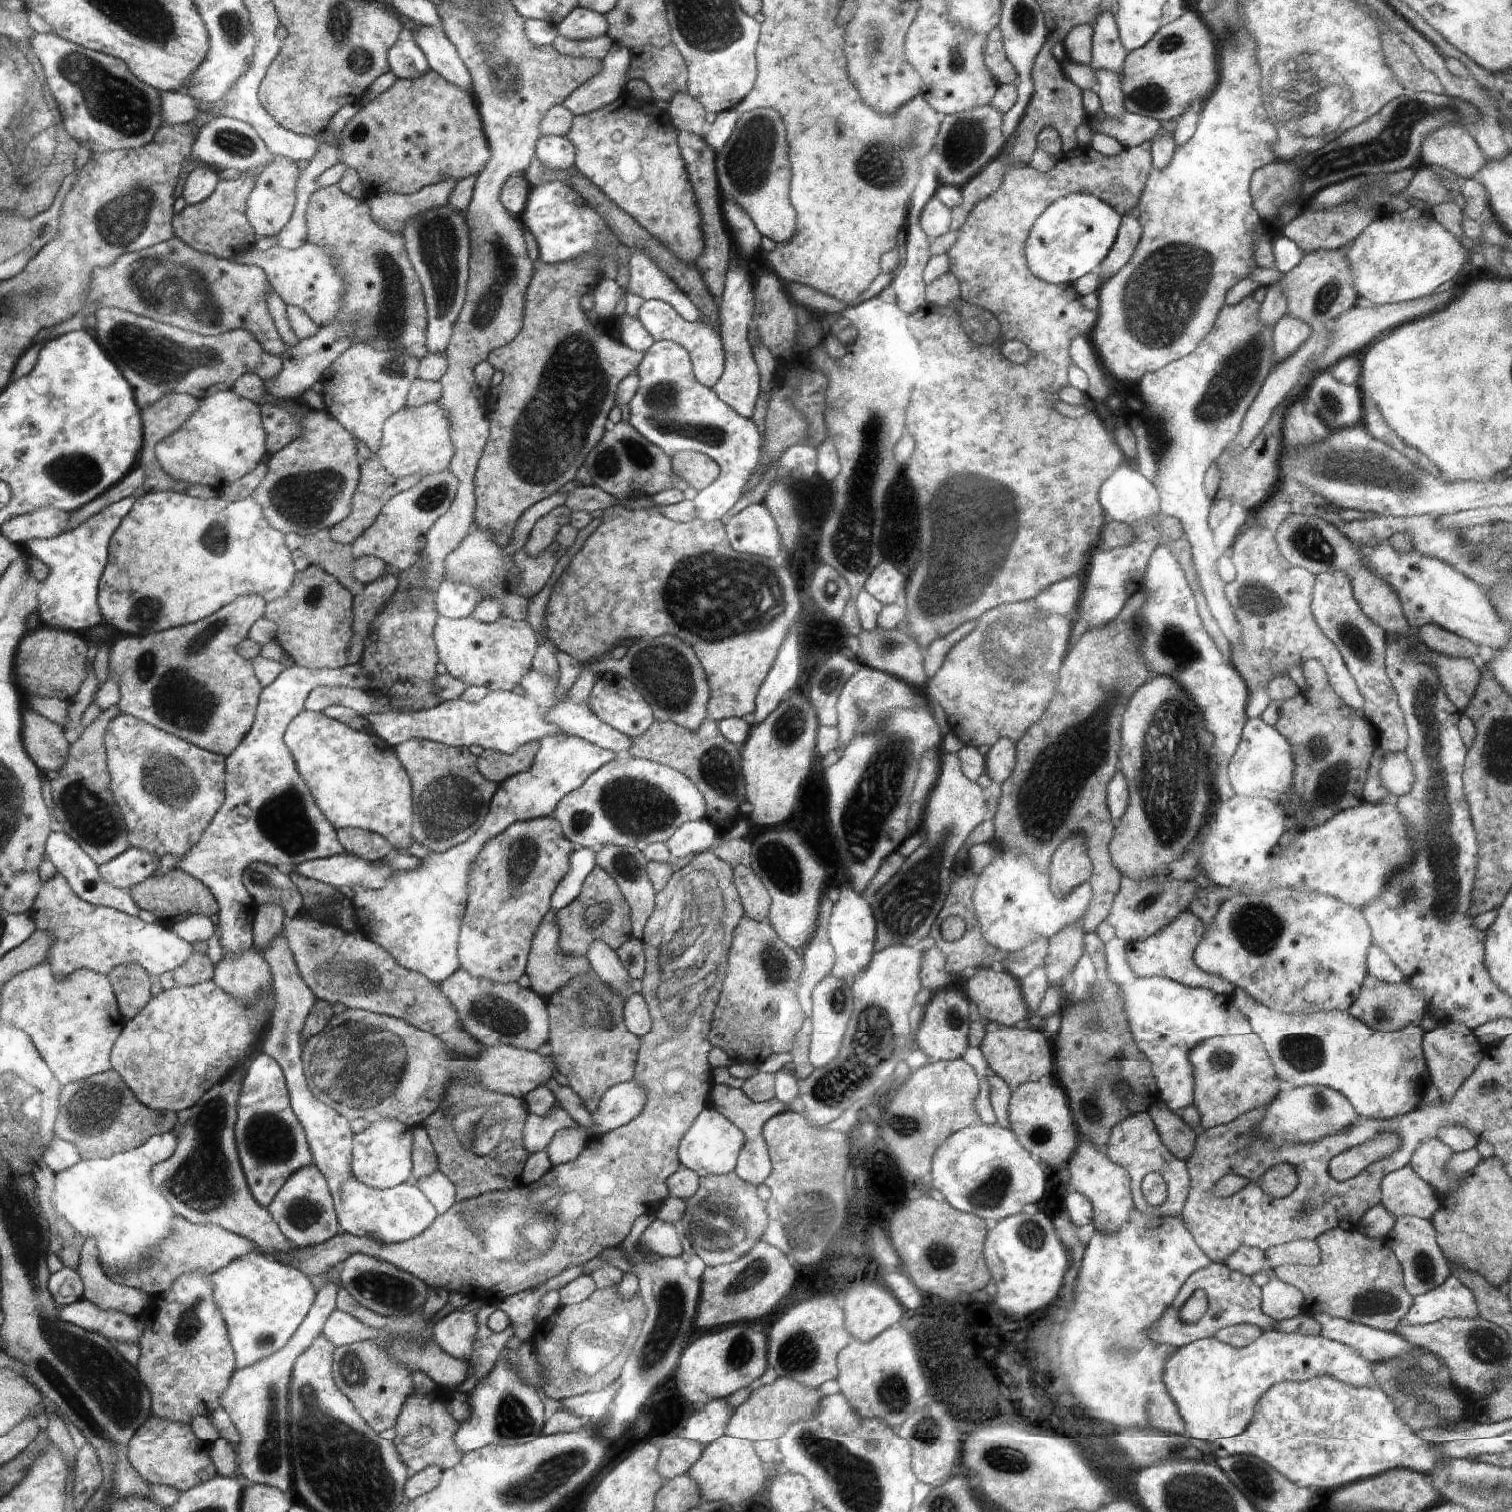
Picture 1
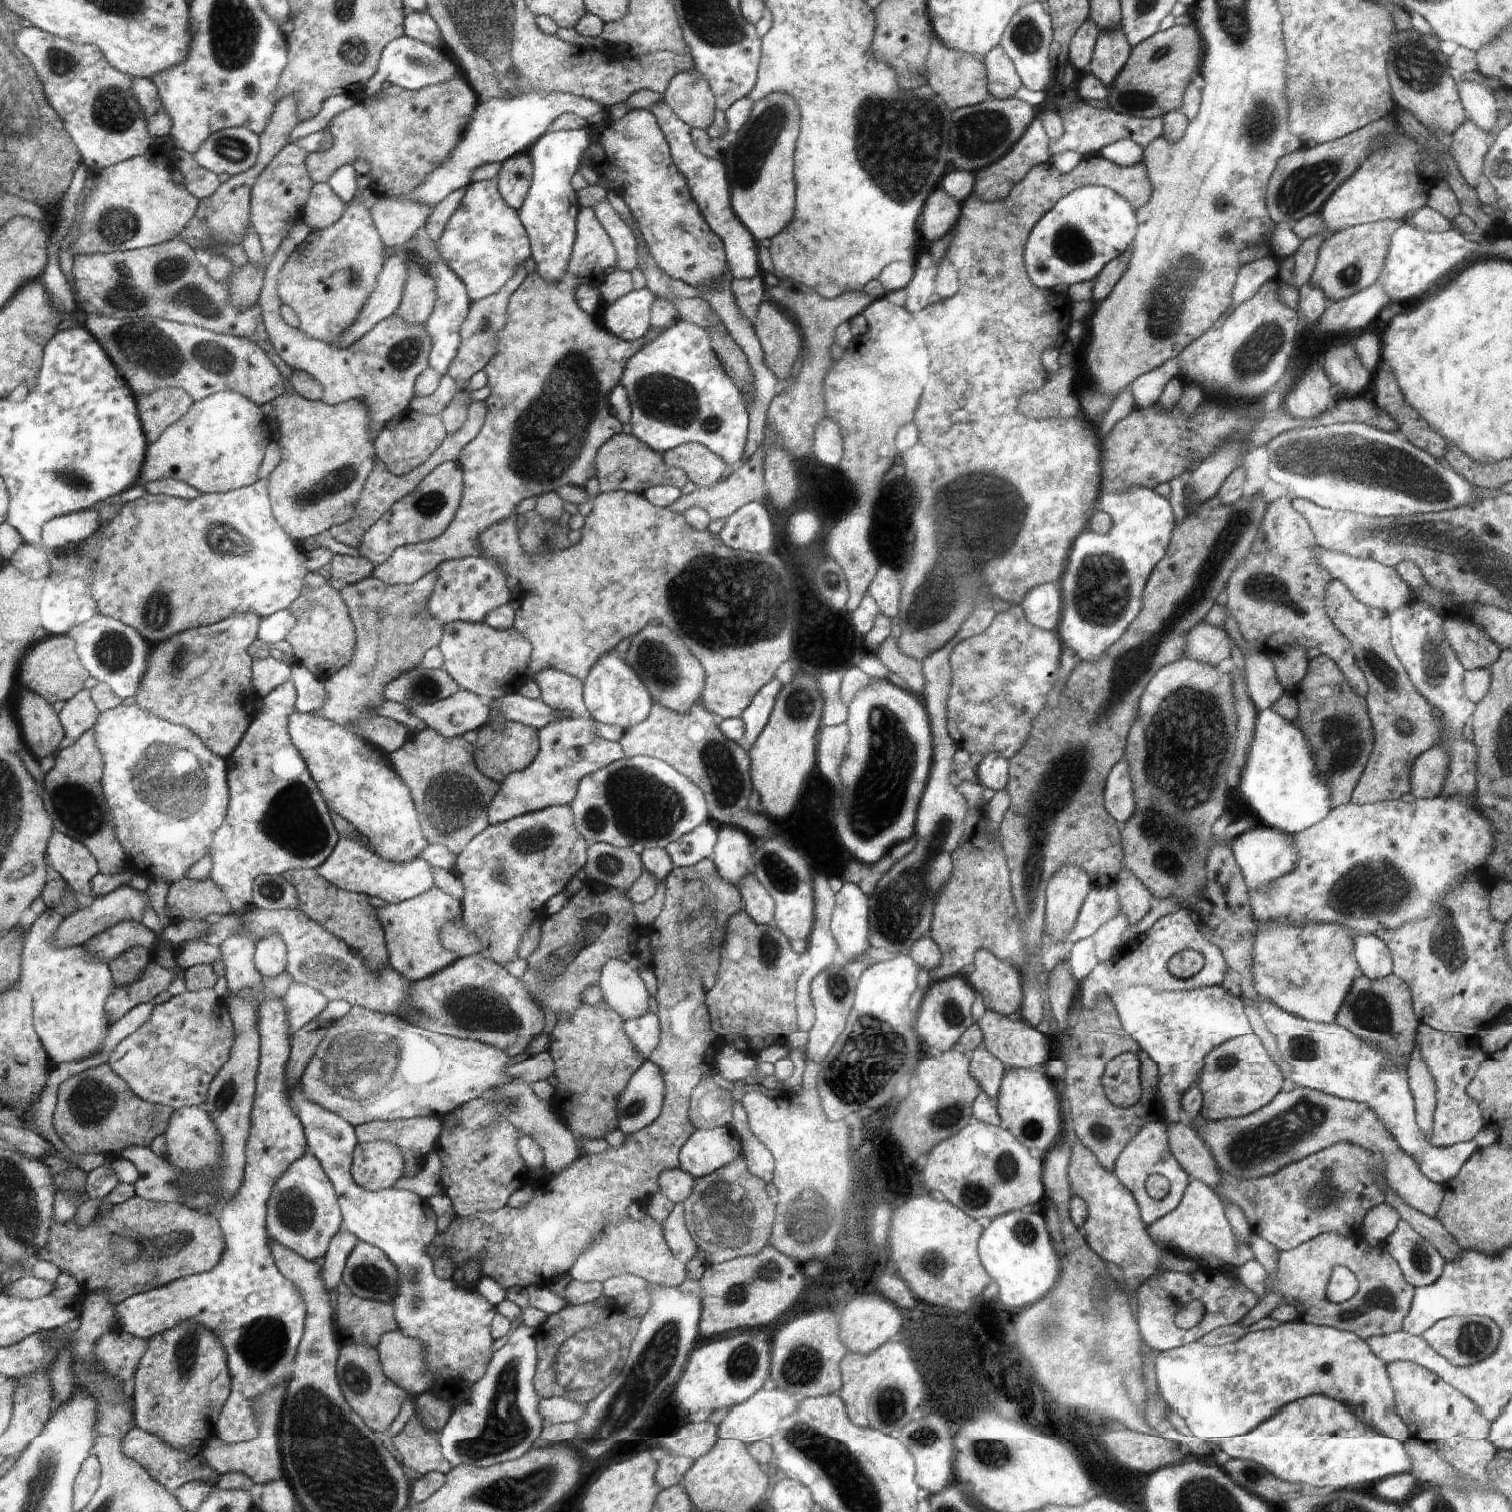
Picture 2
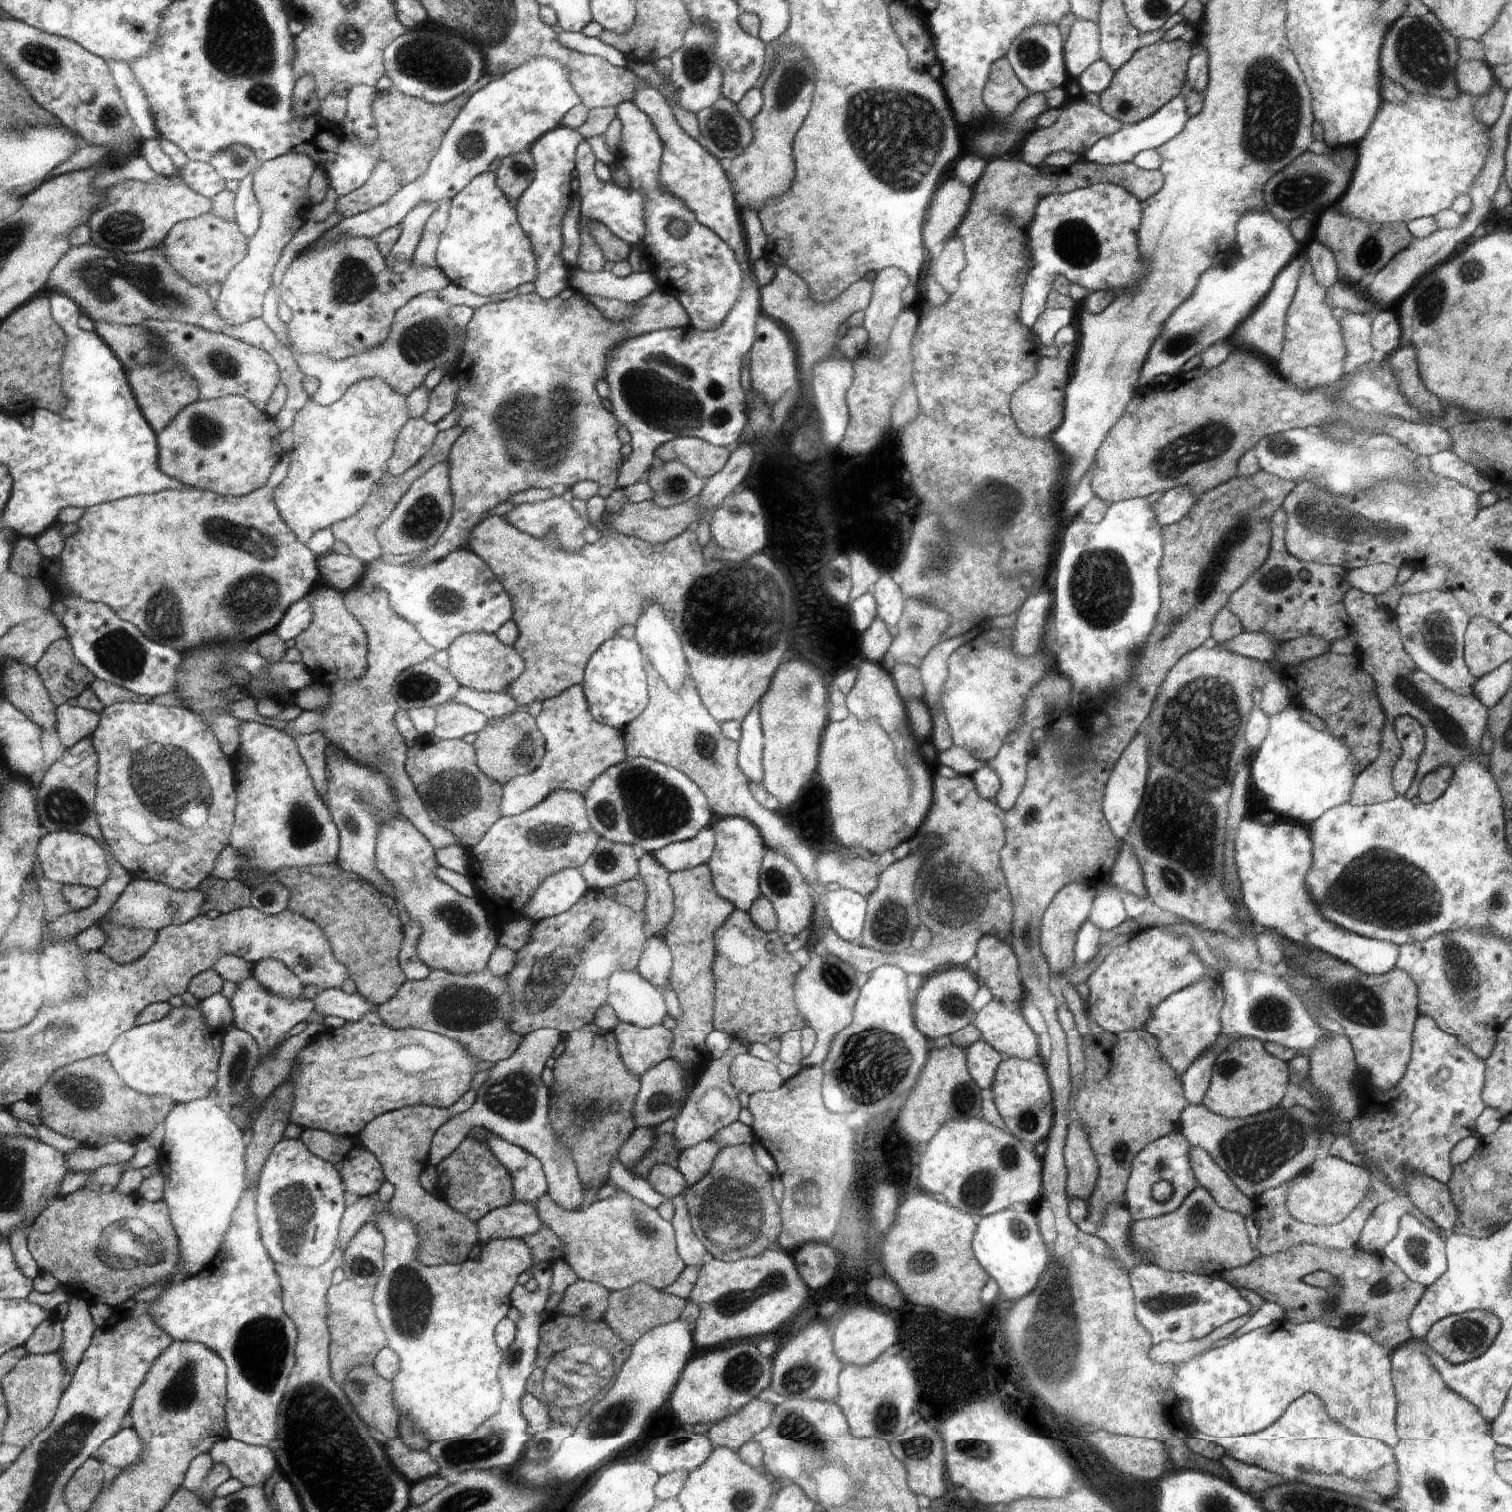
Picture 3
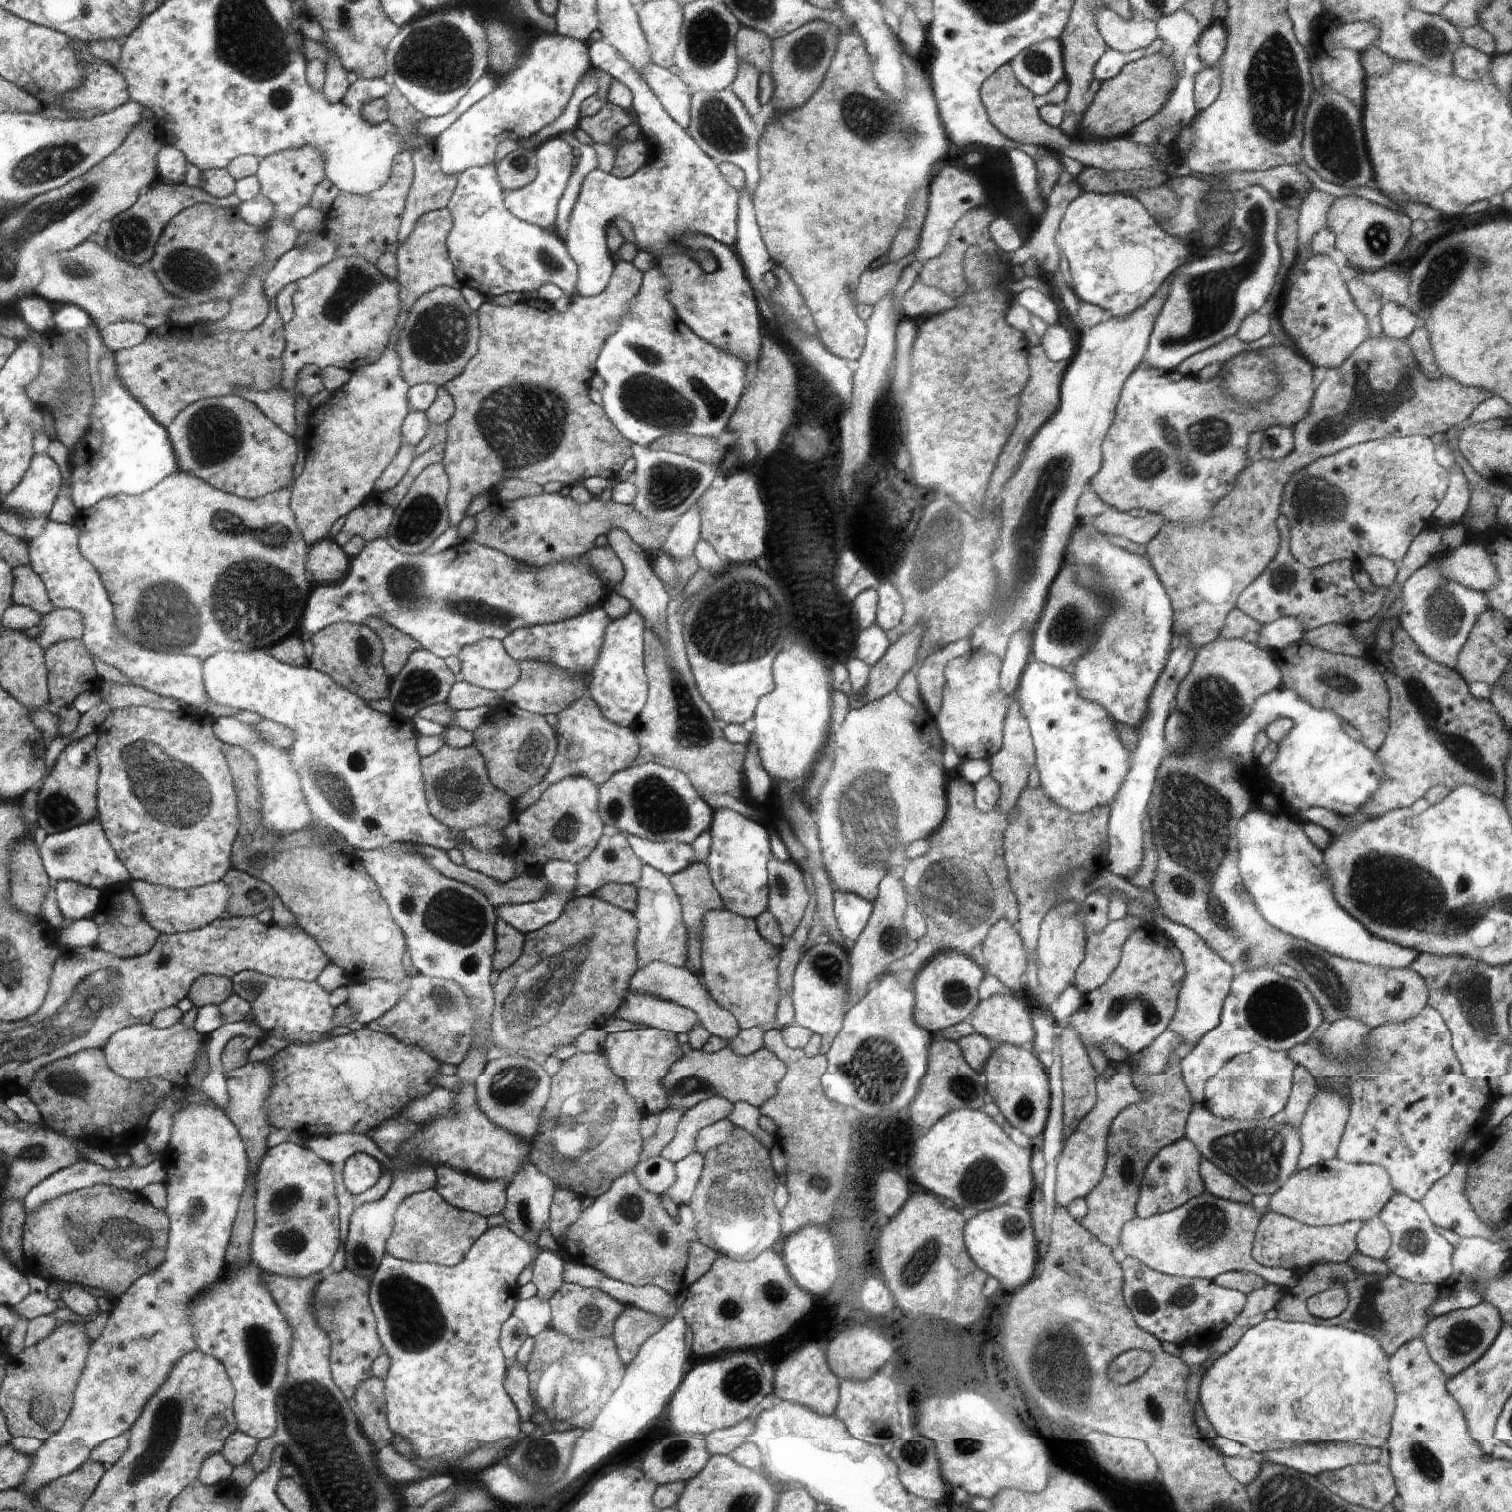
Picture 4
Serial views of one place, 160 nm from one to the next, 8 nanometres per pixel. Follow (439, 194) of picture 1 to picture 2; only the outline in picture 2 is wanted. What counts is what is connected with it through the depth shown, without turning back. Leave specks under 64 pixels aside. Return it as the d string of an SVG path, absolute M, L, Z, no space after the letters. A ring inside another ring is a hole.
M384 197L370 210L381 239L390 249L406 247L422 231L433 207L402 197Z

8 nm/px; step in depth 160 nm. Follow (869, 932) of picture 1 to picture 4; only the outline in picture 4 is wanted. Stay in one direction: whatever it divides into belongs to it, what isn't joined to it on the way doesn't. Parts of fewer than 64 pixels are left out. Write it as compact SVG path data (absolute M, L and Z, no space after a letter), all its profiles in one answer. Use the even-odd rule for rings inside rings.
M836 892L832 910L843 938L846 942L854 942L861 936L864 926L868 926L873 904L856 895Z

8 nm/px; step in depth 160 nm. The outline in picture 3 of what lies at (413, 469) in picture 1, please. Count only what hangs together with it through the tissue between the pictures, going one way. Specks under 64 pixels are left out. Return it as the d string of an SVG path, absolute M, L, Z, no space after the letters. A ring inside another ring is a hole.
M409 419L396 440L396 450L390 457L388 473L398 476L422 460L437 438L436 425L424 419Z

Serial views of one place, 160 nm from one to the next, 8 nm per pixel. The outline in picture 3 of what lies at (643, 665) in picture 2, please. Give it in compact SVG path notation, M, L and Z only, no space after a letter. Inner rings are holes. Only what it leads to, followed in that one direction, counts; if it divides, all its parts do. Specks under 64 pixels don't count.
M650 600L650 608L646 608L646 612L641 612L635 627L635 639L640 645L644 660L650 661L652 666L660 673L665 683L676 692L688 675L688 668L686 666L683 646L673 621L664 616L664 608L658 602Z

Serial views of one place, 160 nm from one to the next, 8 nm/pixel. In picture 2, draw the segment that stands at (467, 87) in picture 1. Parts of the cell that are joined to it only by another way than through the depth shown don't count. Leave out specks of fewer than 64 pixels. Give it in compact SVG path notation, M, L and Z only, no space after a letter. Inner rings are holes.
M427 11L406 12L404 31L406 36L420 39L425 45L430 45L432 48L442 48L443 51L447 50L437 22Z

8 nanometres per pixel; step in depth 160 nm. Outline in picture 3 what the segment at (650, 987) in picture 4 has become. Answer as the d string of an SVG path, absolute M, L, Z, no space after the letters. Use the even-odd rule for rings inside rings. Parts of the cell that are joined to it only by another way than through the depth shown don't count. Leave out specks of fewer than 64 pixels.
M651 936L646 954L638 963L637 971L640 976L660 990L670 989L669 976L673 967L673 956L663 940Z

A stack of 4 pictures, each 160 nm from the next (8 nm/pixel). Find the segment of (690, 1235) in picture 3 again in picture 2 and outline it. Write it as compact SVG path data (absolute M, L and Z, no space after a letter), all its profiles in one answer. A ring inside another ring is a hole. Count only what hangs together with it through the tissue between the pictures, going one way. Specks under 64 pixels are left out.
M676 1203L669 1216L662 1222L665 1240L682 1264L692 1260L696 1254L696 1244L686 1230L687 1224L684 1224L684 1209L682 1203Z

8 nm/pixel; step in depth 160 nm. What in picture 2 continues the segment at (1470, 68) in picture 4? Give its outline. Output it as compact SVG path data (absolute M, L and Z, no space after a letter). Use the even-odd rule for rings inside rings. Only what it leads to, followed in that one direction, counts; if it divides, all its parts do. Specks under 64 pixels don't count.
M1464 79L1455 86L1458 88L1457 93L1467 118L1474 120L1476 126L1484 128L1485 133L1489 134L1499 115L1495 96L1489 89L1475 81Z

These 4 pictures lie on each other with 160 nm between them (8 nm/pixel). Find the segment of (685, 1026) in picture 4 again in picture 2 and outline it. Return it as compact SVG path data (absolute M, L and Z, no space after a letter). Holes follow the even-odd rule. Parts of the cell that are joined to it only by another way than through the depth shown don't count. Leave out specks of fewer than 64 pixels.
M609 960L602 967L599 987L606 1004L626 1020L637 1019L650 1012L648 1000L651 994L631 963Z

